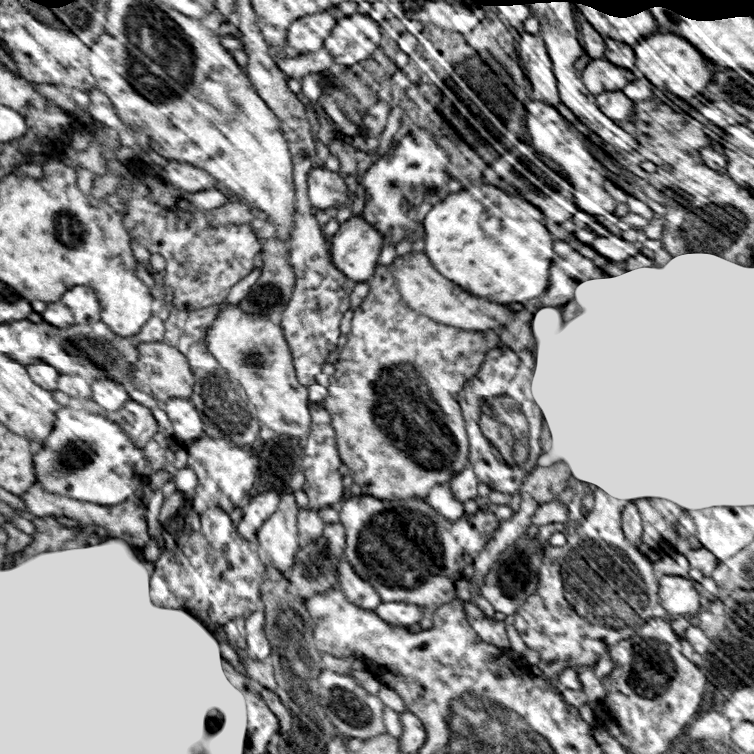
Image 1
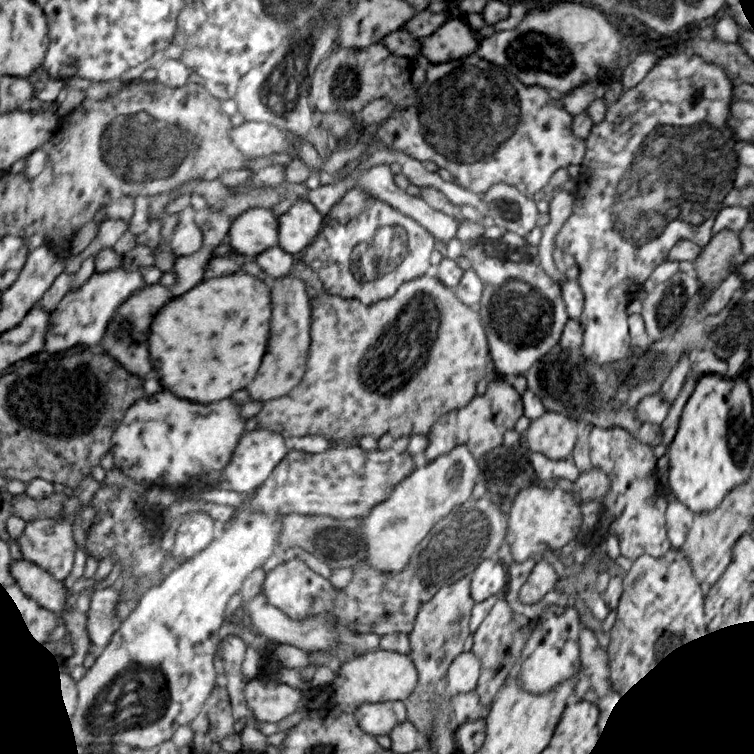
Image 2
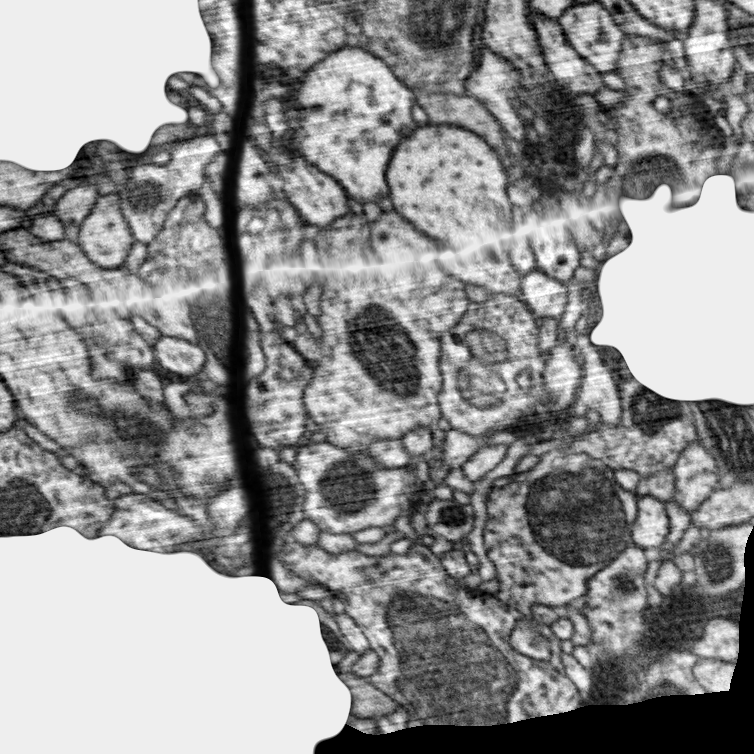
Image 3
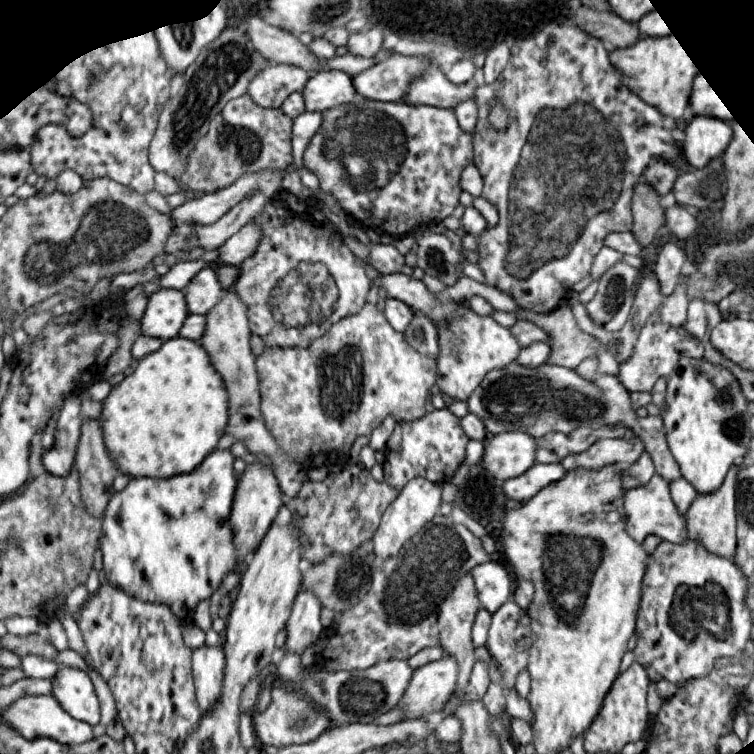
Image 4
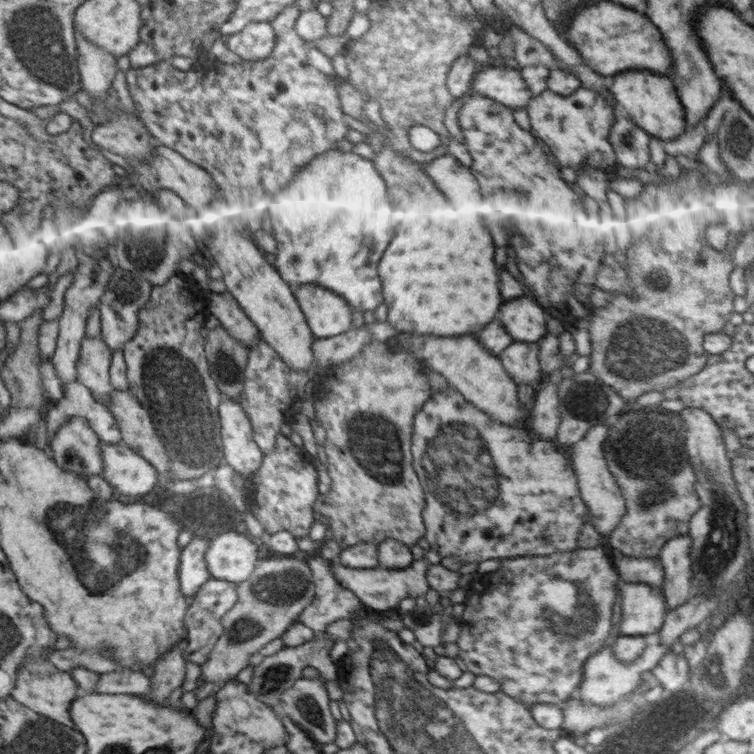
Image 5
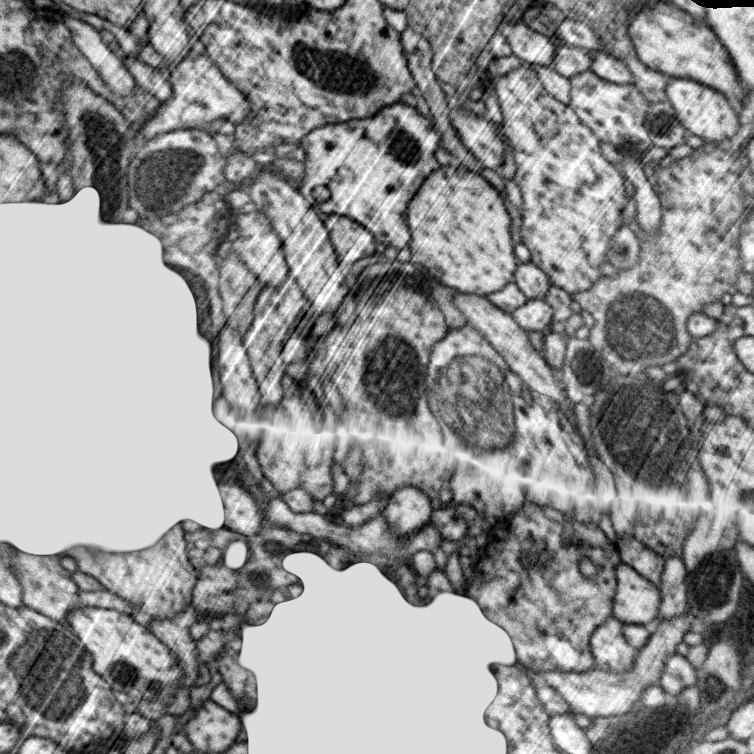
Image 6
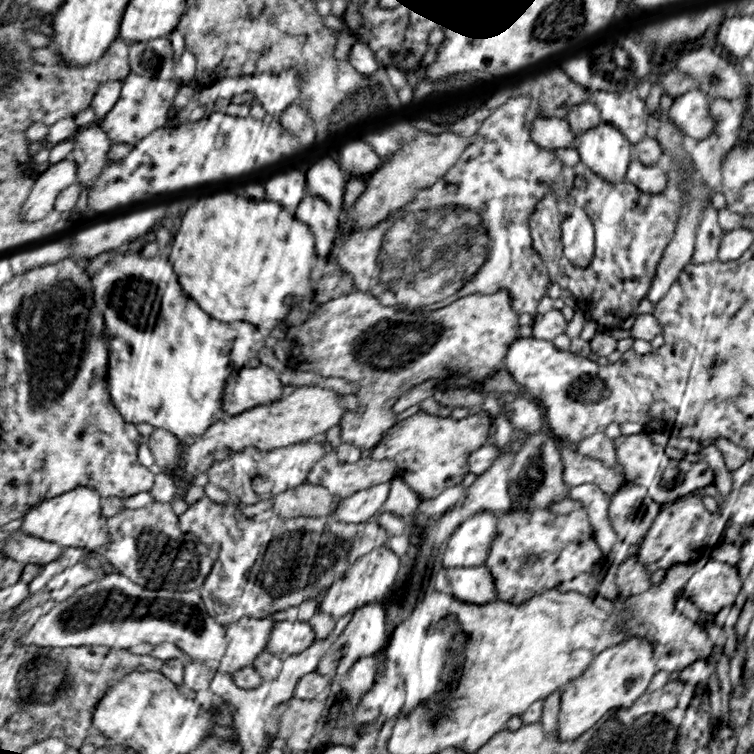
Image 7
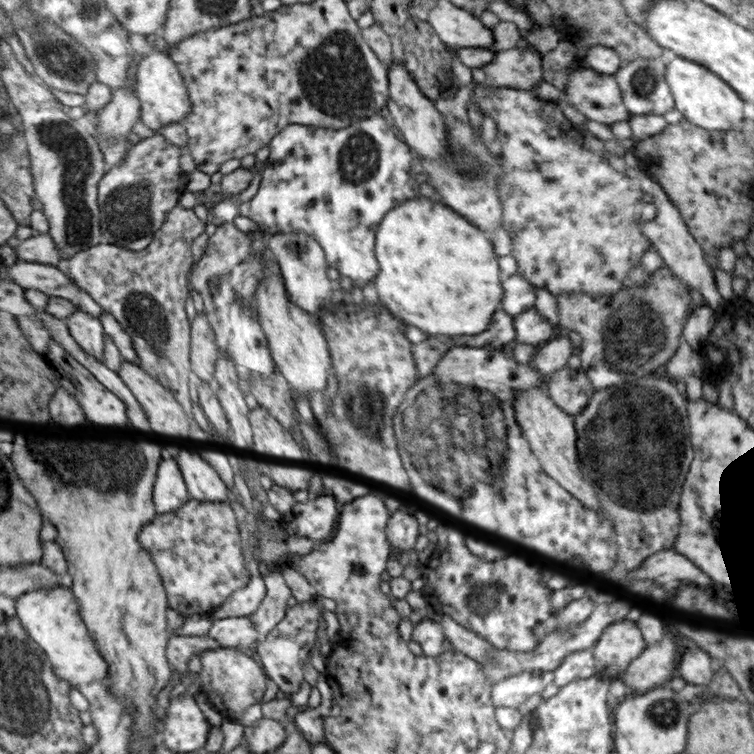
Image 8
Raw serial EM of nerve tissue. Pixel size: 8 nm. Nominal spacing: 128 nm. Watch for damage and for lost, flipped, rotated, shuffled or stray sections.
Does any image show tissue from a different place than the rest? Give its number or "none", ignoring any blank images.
none

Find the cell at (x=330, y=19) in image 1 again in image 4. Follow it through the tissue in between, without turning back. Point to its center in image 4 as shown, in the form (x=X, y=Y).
(x=32, y=715)

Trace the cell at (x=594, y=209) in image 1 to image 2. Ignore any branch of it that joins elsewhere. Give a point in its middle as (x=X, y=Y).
(x=80, y=320)

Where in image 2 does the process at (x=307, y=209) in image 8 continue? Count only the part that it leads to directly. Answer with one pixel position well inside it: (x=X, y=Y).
(x=164, y=441)

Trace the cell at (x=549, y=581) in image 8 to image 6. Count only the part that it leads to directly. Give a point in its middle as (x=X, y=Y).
(x=637, y=600)

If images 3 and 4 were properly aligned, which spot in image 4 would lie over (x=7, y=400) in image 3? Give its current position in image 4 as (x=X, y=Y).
(x=618, y=683)

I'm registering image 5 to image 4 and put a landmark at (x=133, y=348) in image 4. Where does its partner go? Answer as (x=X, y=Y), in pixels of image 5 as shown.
(x=518, y=280)

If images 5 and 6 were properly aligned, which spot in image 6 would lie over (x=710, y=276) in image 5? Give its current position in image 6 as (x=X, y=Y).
(x=705, y=252)

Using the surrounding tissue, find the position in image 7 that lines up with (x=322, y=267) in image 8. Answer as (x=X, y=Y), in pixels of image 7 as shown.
(x=248, y=375)

